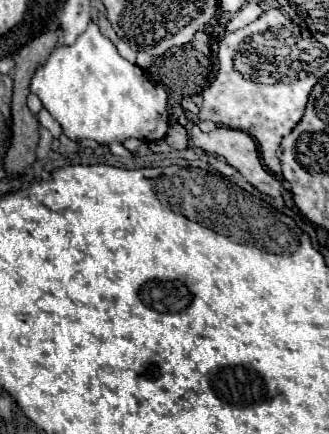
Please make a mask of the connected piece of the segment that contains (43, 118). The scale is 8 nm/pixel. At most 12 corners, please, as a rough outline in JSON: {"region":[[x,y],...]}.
{"region":[[45,109],[37,113],[41,127],[53,137],[61,135],[61,127]]}

